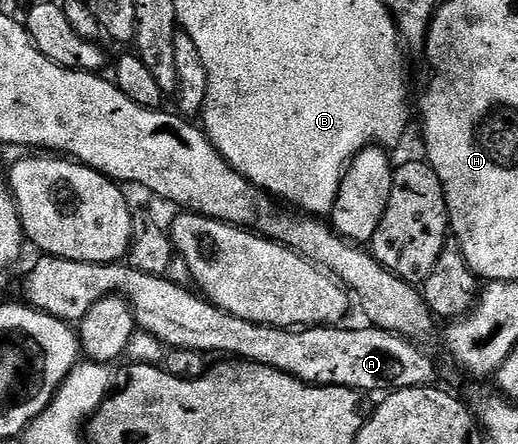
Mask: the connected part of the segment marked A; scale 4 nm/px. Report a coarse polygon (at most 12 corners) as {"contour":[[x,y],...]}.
{"contour":[[43,255],[22,298],[75,325],[121,295],[164,348],[303,383],[403,393],[418,342],[370,325],[266,327],[169,277]]}

